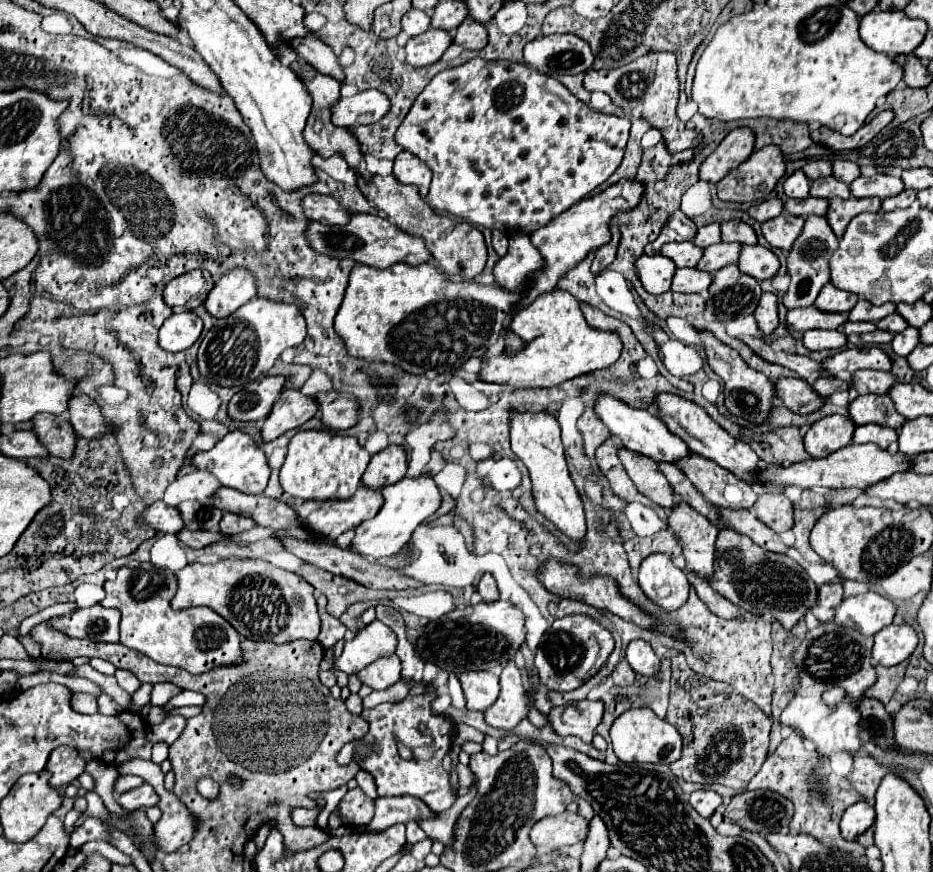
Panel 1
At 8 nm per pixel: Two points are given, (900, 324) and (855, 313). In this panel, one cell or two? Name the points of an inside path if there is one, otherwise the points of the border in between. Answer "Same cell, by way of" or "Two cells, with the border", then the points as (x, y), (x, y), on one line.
Two cells, with the border (876, 323), (882, 320), (882, 318), (888, 316), (888, 314), (893, 314), (896, 311)

